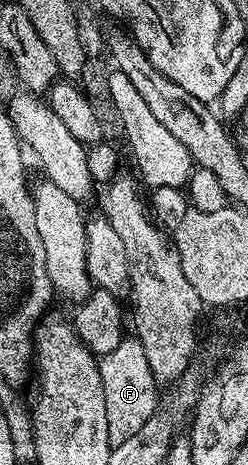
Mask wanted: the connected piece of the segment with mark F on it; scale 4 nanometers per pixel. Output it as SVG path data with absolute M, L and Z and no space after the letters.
M132 336L123 337L117 348L101 355L99 375L102 376L103 391L106 395L107 432L110 433L110 442L115 448L134 436L134 433L138 432L146 420L157 411L158 383L150 372L140 342Z

